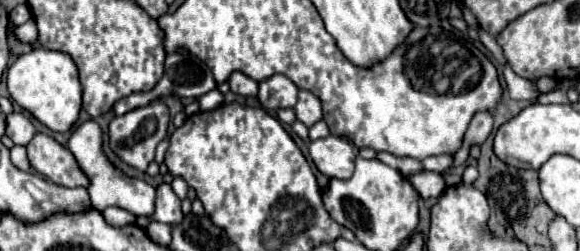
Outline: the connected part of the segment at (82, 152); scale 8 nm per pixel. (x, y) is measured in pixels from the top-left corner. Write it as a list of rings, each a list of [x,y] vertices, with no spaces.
[[[86,121],[82,123],[70,137],[68,141],[68,149],[72,151],[72,155],[76,157],[78,165],[82,167],[82,171],[88,175],[90,179],[90,187],[88,187],[88,195],[92,201],[92,207],[98,211],[104,211],[110,205],[118,205],[138,217],[152,217],[154,213],[154,197],[156,197],[156,189],[142,181],[142,179],[132,179],[128,175],[124,175],[120,169],[116,169],[102,153],[102,133],[96,121]]]

